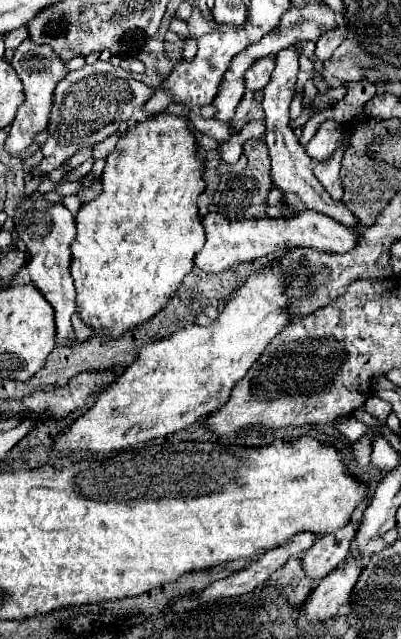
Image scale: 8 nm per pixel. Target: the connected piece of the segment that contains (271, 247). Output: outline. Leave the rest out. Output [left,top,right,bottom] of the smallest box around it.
[196,209,358,271]

